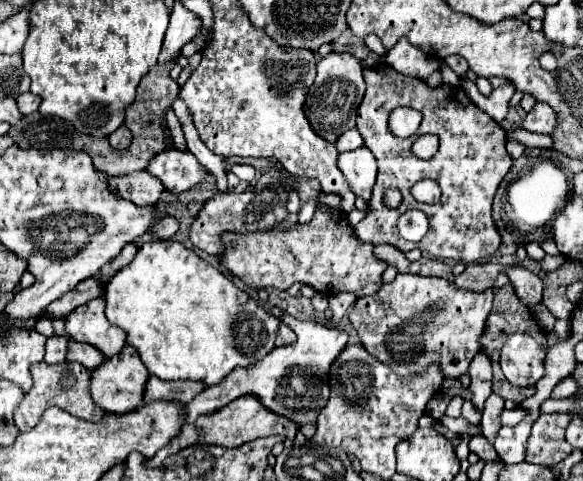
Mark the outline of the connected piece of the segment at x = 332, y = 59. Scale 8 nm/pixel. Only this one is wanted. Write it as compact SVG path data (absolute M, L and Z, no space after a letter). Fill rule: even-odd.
M330 52L328 56L324 56L318 62L318 74L306 98L306 118L316 130L316 134L328 142L336 142L338 134L344 134L346 130L354 128L356 110L364 98L364 90L366 90L366 82L356 56L348 52L340 52L340 54Z

